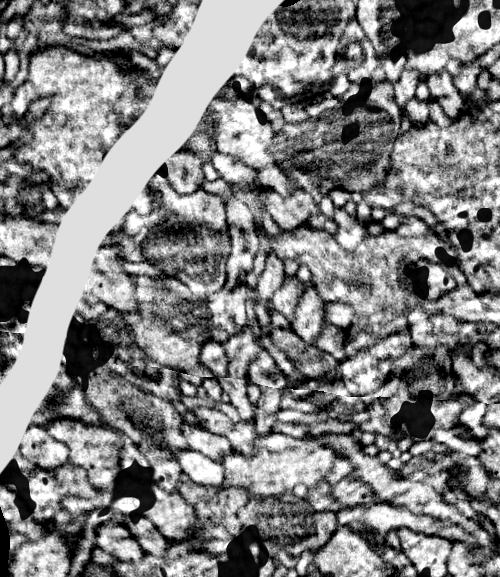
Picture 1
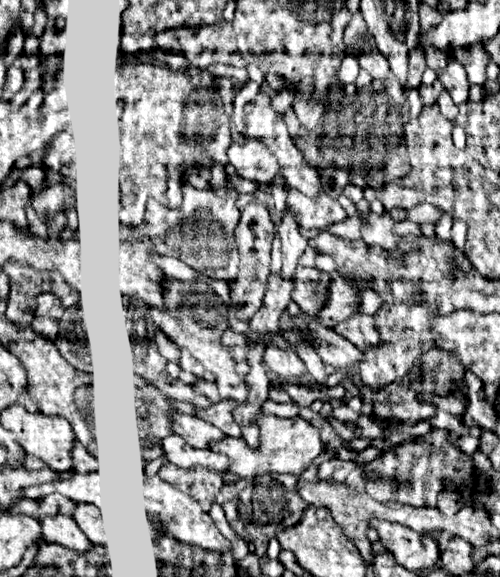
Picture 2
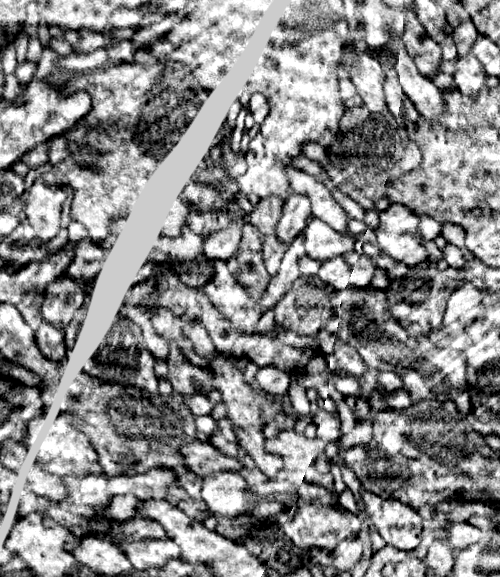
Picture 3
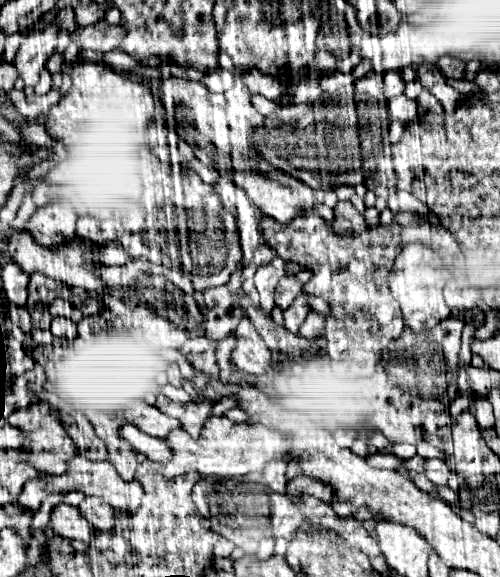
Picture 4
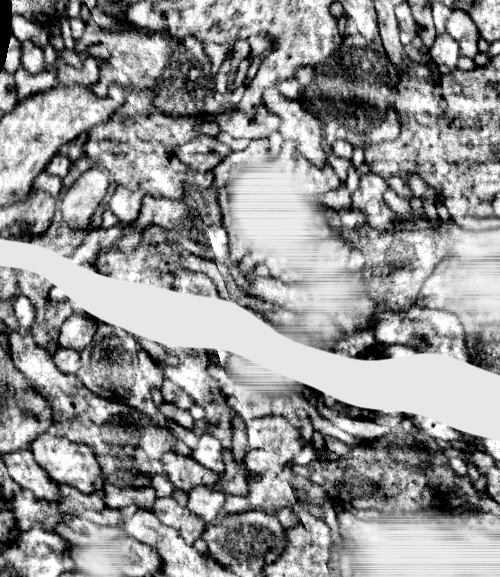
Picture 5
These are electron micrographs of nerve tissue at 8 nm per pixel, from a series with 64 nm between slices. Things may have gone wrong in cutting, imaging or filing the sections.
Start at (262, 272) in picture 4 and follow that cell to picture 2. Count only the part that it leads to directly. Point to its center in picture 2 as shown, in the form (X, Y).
(294, 243)

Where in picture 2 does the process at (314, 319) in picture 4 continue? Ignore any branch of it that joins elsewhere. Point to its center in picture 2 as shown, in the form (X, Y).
(361, 331)

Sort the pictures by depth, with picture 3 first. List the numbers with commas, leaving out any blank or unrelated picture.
3, 5, 2, 1, 4

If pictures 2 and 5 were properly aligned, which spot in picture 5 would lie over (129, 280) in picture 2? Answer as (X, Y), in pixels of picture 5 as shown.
(125, 272)

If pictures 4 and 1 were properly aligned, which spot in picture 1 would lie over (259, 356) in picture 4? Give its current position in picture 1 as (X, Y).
(270, 369)

